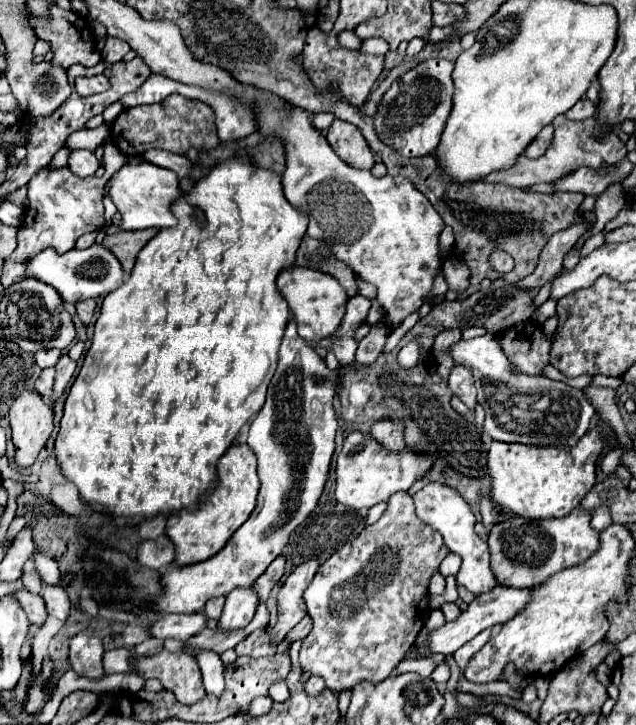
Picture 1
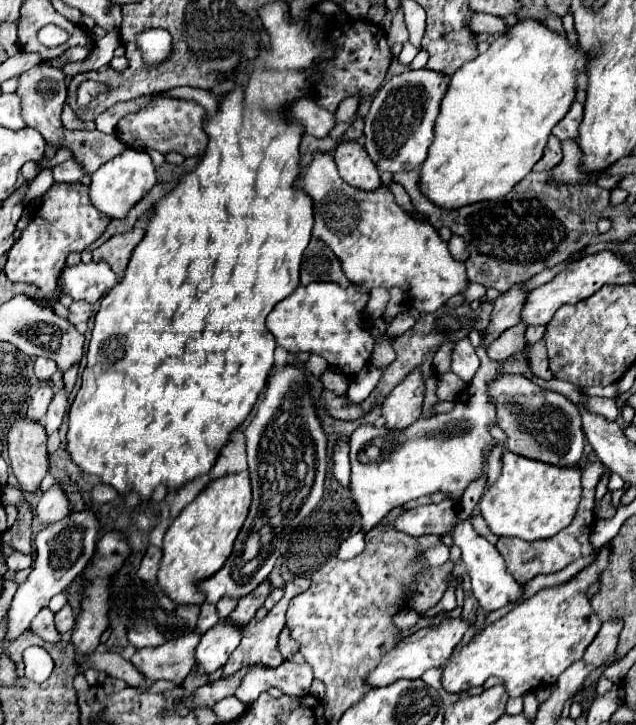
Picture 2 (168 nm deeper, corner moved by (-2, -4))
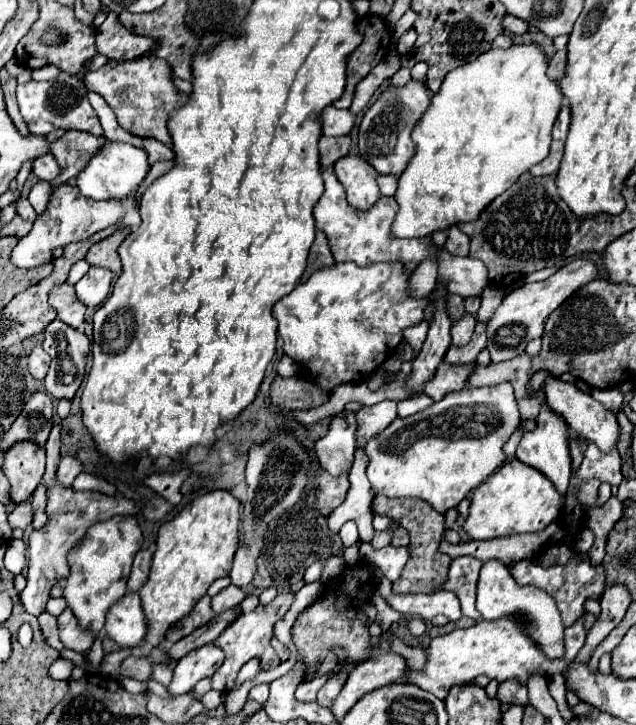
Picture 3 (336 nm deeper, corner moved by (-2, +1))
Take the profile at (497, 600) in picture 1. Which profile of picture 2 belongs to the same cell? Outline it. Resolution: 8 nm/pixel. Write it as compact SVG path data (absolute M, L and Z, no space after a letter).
M444 617L438 627L418 629L416 633L406 637L404 643L398 643L390 653L384 655L380 665L368 675L370 687L384 687L398 679L418 679L426 669L444 665L468 629L470 629L470 623L464 621L462 617Z

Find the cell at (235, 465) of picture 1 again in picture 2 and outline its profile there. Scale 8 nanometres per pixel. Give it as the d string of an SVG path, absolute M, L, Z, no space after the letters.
M248 471L230 473L210 481L198 497L188 503L180 515L170 523L164 535L164 555L158 571L158 585L162 591L176 603L194 603L202 605L204 595L196 591L196 583L214 575L228 555L232 553L234 539L238 537L248 509L252 503L252 485L248 479Z

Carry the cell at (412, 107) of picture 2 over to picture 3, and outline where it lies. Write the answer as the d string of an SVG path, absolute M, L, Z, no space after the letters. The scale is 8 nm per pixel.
M410 82L404 88L388 86L378 100L366 110L362 122L360 122L360 142L358 142L358 154L374 168L378 174L394 174L400 176L410 162L416 146L410 138L416 122L422 118L426 108L430 106L430 94L428 88L420 82Z

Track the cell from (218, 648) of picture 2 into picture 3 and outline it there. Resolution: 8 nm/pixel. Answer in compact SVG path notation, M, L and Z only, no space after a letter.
M214 644L190 652L180 662L176 662L172 682L168 684L168 694L170 696L188 694L198 680L210 678L222 666L222 662L224 662L224 652Z

